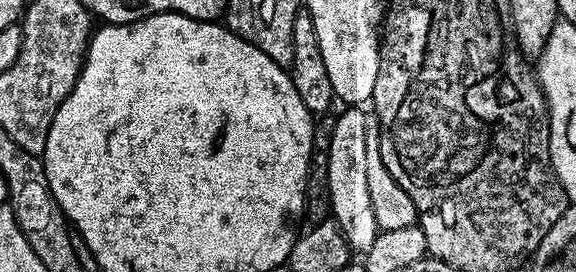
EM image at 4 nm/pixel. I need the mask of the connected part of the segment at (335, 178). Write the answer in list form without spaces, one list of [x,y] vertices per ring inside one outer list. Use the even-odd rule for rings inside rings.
[[[345,107],[338,115],[337,122],[333,125],[333,134],[329,137],[329,189],[327,196],[331,206],[332,220],[341,228],[341,233],[345,236],[350,250],[364,251],[375,243],[378,235],[378,227],[375,223],[375,213],[371,211],[371,194],[367,192],[367,131],[365,123],[367,114],[361,107]]]

